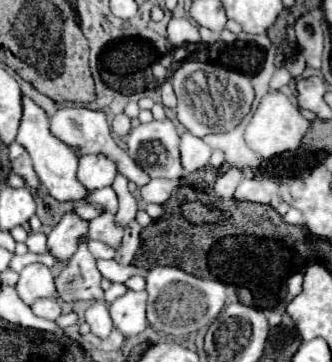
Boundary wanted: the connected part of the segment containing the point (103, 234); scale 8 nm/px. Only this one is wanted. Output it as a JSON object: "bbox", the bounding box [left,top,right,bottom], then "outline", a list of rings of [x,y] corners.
{"bbox":[89,211,123,247],"outline":[[[105,211],[89,221],[89,239],[97,239],[111,247],[119,247],[121,237],[123,237],[123,229],[117,229],[117,225],[113,223],[113,213]]]}

